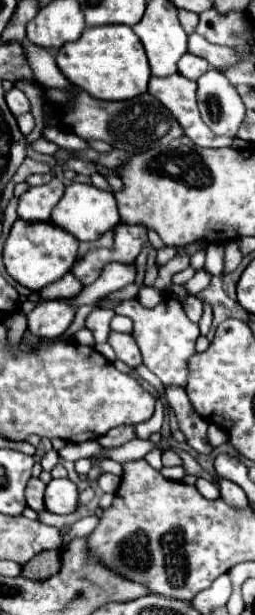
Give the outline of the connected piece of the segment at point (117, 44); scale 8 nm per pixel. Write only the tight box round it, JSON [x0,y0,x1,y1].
[56,26,150,100]

